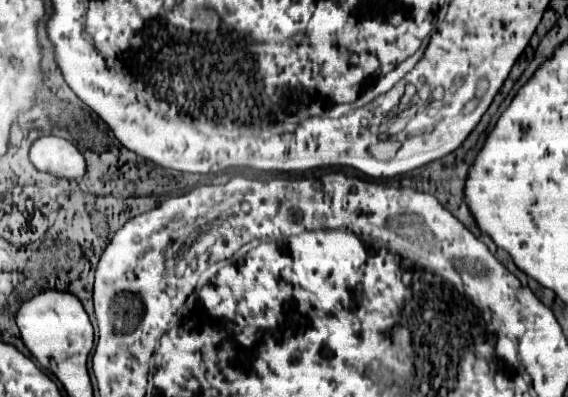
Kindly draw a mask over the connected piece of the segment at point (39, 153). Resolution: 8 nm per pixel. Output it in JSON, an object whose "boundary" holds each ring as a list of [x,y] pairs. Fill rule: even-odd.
{"boundary":[[[58,136],[38,138],[30,148],[32,164],[46,174],[56,178],[82,178],[86,174],[86,160],[80,150]]]}

